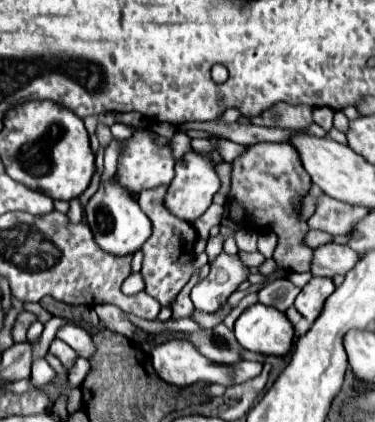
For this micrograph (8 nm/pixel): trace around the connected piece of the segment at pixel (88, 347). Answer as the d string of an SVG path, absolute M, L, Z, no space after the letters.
M77 325L61 327L59 333L57 333L57 337L61 341L65 341L69 347L73 347L77 351L77 355L83 357L83 359L91 359L91 355L95 353L93 339L85 331L81 331L81 327L77 327Z

